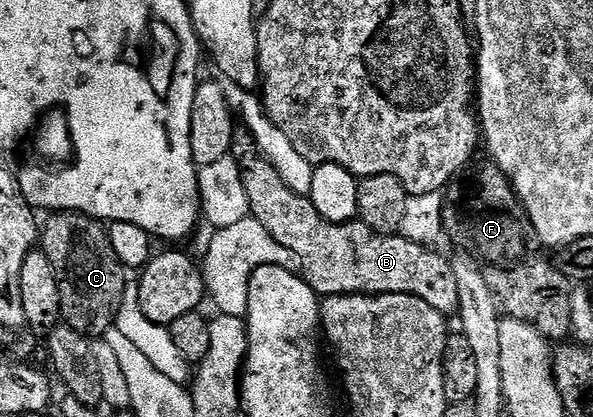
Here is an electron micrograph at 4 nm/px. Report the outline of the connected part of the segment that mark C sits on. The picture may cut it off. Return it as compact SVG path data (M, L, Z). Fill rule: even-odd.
M54 212L47 218L49 220L46 222L44 220L42 224L42 250L46 258L50 258L50 266L56 275L63 323L87 338L103 337L104 332L117 323L116 315L124 304L124 275L126 275L123 262L118 258L118 254L114 254L114 246L110 246L105 221L84 216L81 212Z

